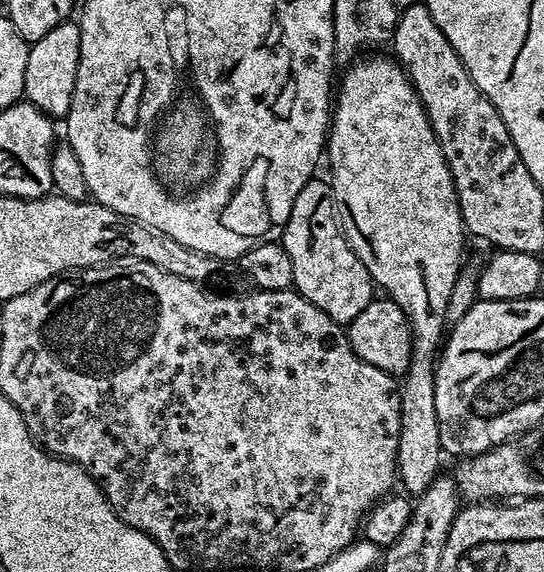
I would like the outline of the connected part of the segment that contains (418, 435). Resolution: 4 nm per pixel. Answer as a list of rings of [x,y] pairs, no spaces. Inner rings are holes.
[[[370,56],[359,57],[353,64],[347,65],[342,83],[339,86],[337,83],[324,154],[328,162],[330,158],[328,181],[334,193],[334,207],[342,233],[356,256],[360,256],[364,268],[368,268],[375,287],[399,306],[410,322],[412,356],[404,375],[406,383],[403,381],[400,386],[402,399],[396,478],[407,495],[417,496],[426,491],[432,480],[439,478],[441,470],[438,469],[444,459],[440,424],[436,420],[434,372],[448,326],[448,296],[452,296],[456,276],[464,261],[464,227],[452,172],[409,76],[393,57],[366,57]]]

